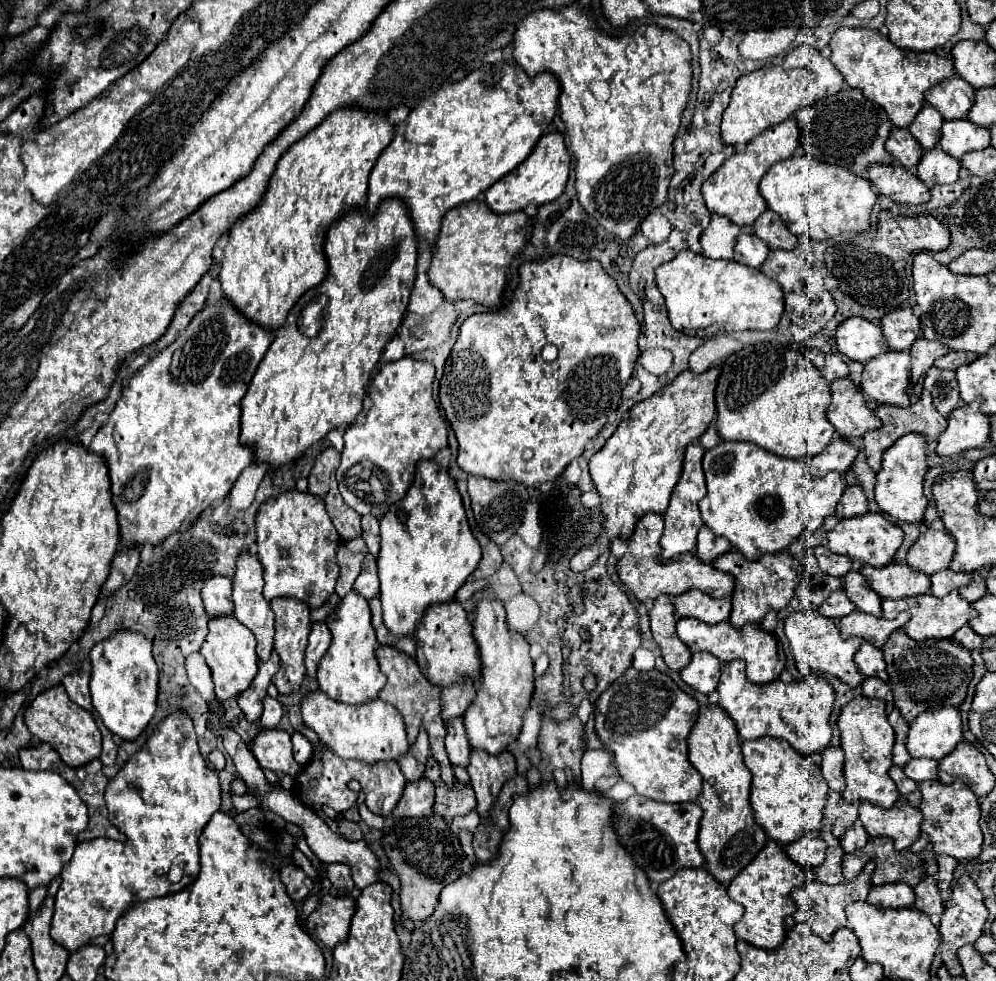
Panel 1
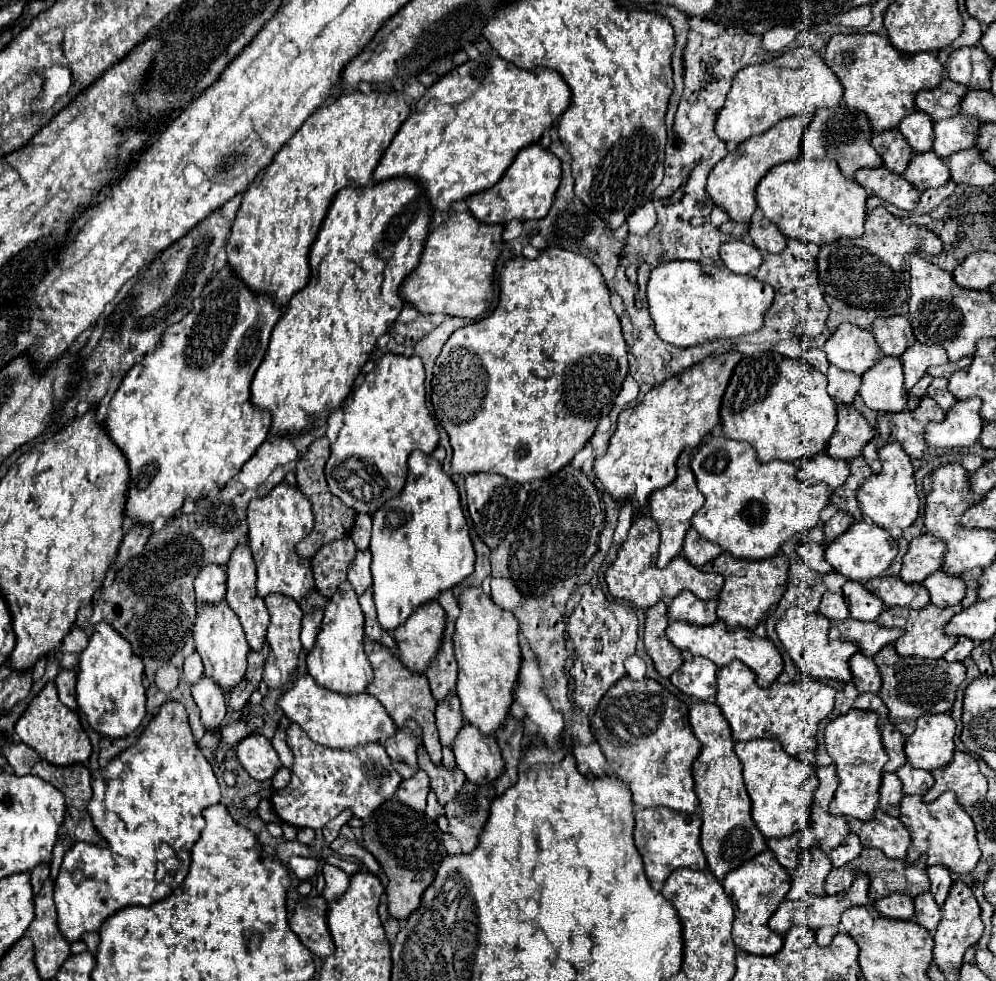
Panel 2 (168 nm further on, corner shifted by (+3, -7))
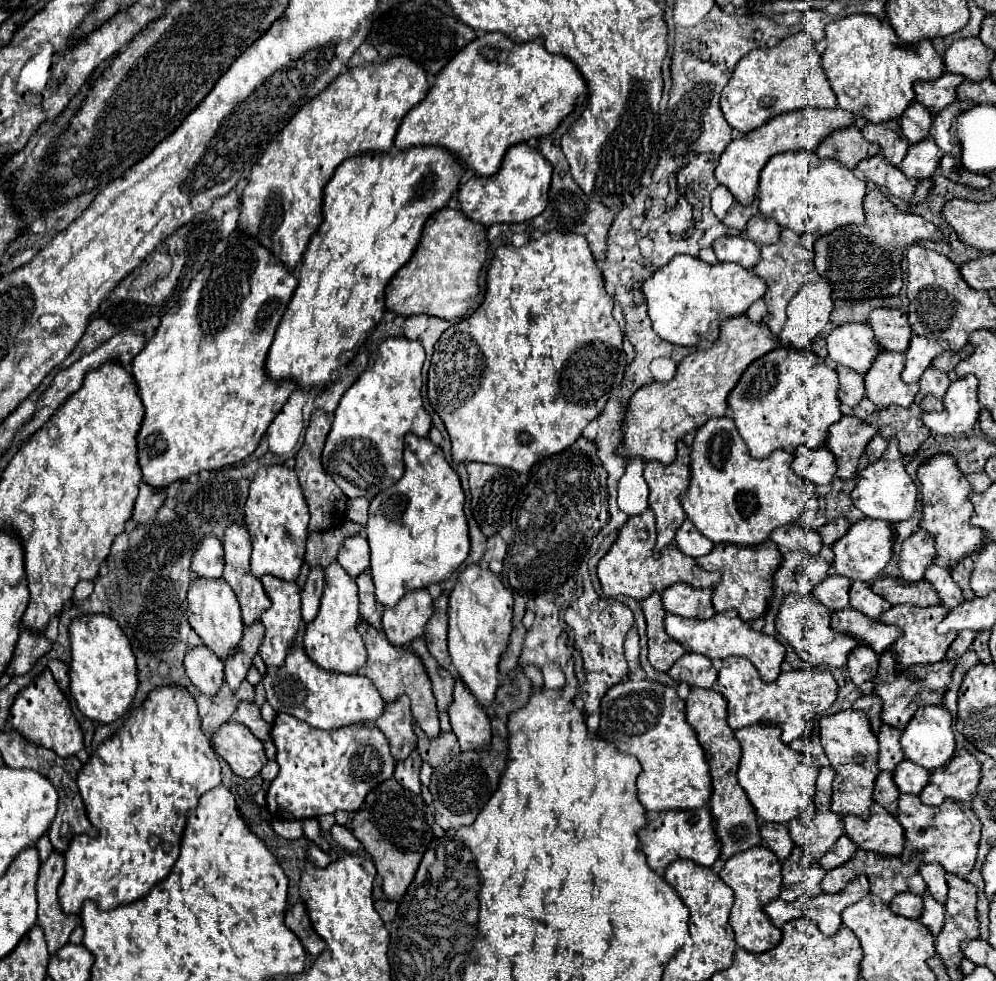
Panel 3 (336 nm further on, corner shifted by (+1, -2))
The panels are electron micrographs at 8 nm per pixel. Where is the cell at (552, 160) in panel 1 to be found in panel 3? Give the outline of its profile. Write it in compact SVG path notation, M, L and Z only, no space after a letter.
M527 143L513 145L501 163L501 169L495 175L491 177L473 175L463 181L463 185L459 187L461 211L469 219L485 227L491 227L495 223L523 223L527 219L533 219L549 203L551 175L553 167L543 157L543 153L539 153L539 149L531 149Z

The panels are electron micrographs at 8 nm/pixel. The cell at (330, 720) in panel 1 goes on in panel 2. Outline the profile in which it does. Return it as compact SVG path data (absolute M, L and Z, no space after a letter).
M309 674L299 676L293 686L279 698L279 708L283 714L299 724L307 736L323 746L329 748L345 748L345 746L359 746L359 744L369 744L369 742L379 742L385 744L389 736L395 734L397 726L385 712L385 708L377 702L367 692L361 694L337 694L327 688L321 688Z

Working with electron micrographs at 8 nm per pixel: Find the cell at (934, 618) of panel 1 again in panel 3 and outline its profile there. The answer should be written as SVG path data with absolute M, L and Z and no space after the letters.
M895 605L891 609L887 609L879 621L883 623L893 623L897 627L903 629L903 637L895 641L895 645L891 645L891 649L897 653L897 667L905 669L909 665L915 663L937 663L945 659L945 653L949 649L949 645L955 641L957 631L949 631L945 635L939 635L935 631L935 627L945 619L949 611L943 605L933 605L933 607L915 607L915 605Z

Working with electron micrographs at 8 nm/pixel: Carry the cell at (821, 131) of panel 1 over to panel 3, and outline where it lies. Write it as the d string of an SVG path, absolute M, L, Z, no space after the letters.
M849 125L849 127L843 127L839 131L833 131L829 137L825 137L815 153L819 157L835 157L847 169L855 169L859 161L877 155L879 145L869 143L863 137L859 127Z

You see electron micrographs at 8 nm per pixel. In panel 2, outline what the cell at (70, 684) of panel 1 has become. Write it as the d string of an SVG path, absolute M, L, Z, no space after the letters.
M59 670L57 678L55 678L57 692L59 692L59 700L67 708L71 708L71 710L77 710L77 702L75 702L75 682L77 682L77 676L71 670Z

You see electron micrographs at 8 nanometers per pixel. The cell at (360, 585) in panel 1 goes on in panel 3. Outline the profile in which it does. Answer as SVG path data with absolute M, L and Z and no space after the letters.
M363 535L349 537L339 549L339 565L355 579L369 569L369 543Z

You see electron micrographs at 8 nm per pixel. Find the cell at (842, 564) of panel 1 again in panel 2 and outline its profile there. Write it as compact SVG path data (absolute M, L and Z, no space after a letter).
M803 542L797 548L797 554L803 562L807 562L811 566L811 570L817 570L819 574L829 574L833 572L831 564L823 558L823 546L817 542Z

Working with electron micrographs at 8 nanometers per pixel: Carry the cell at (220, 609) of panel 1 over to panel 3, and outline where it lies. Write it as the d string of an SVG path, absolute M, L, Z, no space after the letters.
M205 537L201 547L193 555L191 571L201 579L221 579L223 577L223 545L217 537Z

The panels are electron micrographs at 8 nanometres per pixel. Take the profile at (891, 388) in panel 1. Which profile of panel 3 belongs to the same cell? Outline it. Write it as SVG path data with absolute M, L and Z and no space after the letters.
M881 351L865 373L865 397L879 409L889 405L909 407L919 391L919 383L905 383L901 371L905 367L905 355Z

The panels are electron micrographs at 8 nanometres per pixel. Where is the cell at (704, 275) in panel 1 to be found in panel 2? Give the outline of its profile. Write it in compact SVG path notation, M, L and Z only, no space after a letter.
M729 240L721 244L719 256L725 266L703 266L693 260L663 262L651 270L647 282L647 304L655 332L669 344L679 348L691 348L711 340L733 338L749 334L761 328L763 316L773 302L773 288L751 276L763 256L753 244L741 240Z

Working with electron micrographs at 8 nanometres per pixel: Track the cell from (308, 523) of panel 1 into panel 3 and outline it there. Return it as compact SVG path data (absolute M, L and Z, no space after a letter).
M285 465L261 467L251 483L249 497L245 503L245 525L251 535L253 553L251 553L251 573L255 577L273 575L283 581L295 581L305 555L309 509L303 495L303 489L297 481L293 469Z

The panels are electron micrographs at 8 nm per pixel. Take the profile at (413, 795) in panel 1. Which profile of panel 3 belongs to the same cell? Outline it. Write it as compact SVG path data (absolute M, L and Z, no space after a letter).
M417 751L411 753L411 757L407 757L405 761L399 761L395 767L395 779L409 789L415 795L421 795L421 779L419 779L419 771L421 771L421 757Z

